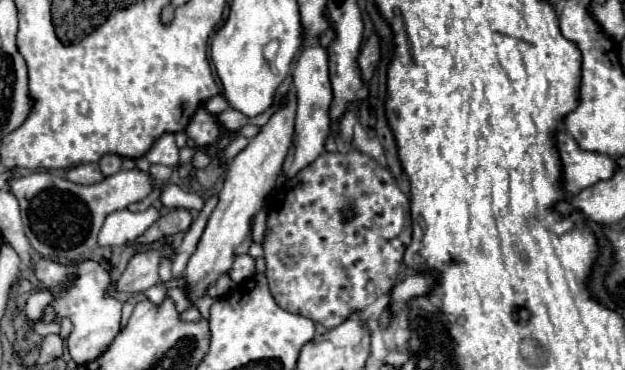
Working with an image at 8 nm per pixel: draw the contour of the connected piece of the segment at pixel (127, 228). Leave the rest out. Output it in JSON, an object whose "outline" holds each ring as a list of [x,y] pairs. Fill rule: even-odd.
{"outline":[[[149,207],[147,211],[141,211],[141,213],[131,213],[127,209],[115,211],[103,223],[97,243],[101,247],[113,247],[113,245],[123,245],[127,241],[135,241],[157,219],[159,219],[159,211],[155,207]]]}

